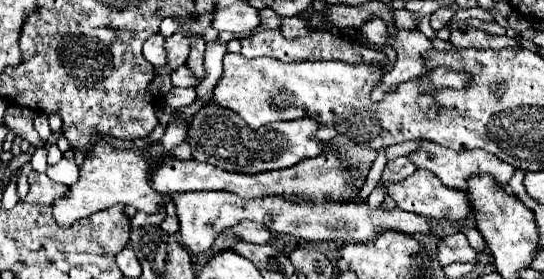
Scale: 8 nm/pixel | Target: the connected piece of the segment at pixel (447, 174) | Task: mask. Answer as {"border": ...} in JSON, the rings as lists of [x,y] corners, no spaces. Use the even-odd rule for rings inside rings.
{"border":[[[421,141],[419,149],[409,153],[407,155],[409,161],[417,167],[417,169],[427,169],[431,171],[435,177],[441,179],[441,183],[445,187],[453,187],[453,189],[459,189],[459,191],[465,191],[467,189],[467,177],[469,175],[477,175],[477,173],[489,173],[495,177],[495,181],[499,185],[507,185],[507,181],[511,179],[513,175],[513,167],[509,163],[503,163],[501,159],[497,157],[491,157],[487,151],[483,149],[471,149],[471,151],[453,151],[449,147],[443,147],[439,143],[433,143],[433,141]]]}

